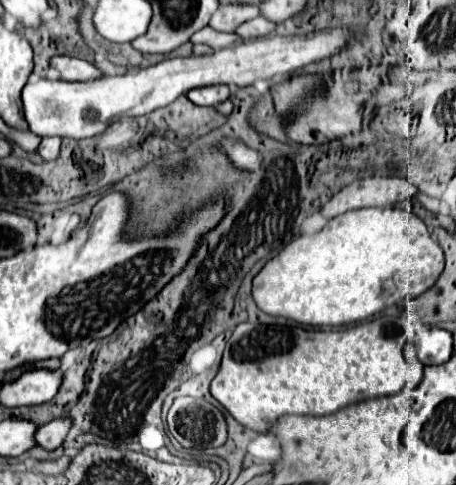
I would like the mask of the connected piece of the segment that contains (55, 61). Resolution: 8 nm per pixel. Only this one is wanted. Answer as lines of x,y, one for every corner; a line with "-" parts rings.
66,55
52,57
50,65
60,71
64,81
94,81
94,79
104,77
104,73
98,67
94,67
94,63
88,63
76,57
66,57

